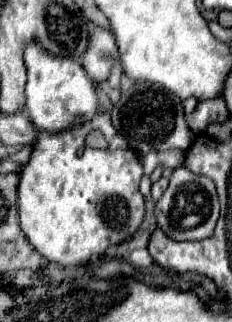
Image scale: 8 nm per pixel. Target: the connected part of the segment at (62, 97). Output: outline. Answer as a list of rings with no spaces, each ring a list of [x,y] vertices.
[[[28,42],[24,48],[24,64],[28,70],[28,82],[26,102],[22,110],[30,116],[36,130],[60,132],[74,122],[78,124],[90,120],[98,112],[94,84],[78,60],[72,60],[70,56],[52,54],[44,50],[38,42]]]

